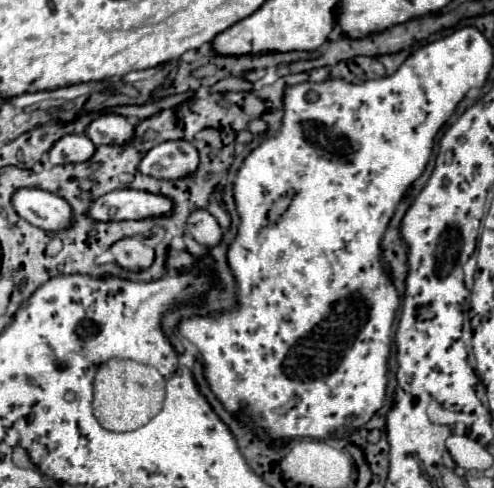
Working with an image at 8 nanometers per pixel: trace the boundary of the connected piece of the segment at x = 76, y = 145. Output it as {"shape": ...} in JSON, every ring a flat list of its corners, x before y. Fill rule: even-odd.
{"shape":[[73,133,61,137,47,153,53,165,59,163,83,163,95,153,95,145,87,139,85,133]]}

